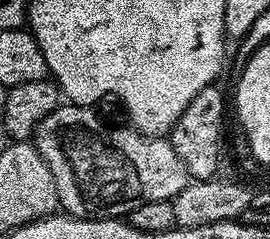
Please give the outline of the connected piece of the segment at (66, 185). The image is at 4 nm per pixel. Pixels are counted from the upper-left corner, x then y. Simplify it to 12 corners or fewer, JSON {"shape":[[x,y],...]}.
{"shape":[[92,105],[34,142],[59,210],[115,219],[190,182],[167,138],[107,127]]}

